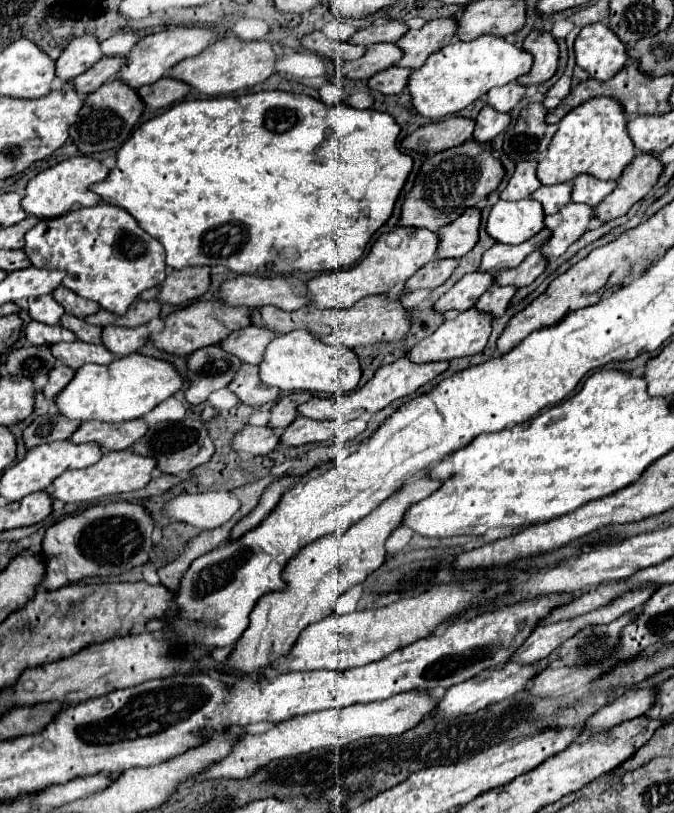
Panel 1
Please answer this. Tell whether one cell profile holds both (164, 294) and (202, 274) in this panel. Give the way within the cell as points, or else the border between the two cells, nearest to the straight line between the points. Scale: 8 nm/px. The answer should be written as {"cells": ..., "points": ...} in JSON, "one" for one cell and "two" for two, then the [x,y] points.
{"cells":"one","points":[[181,283]]}

